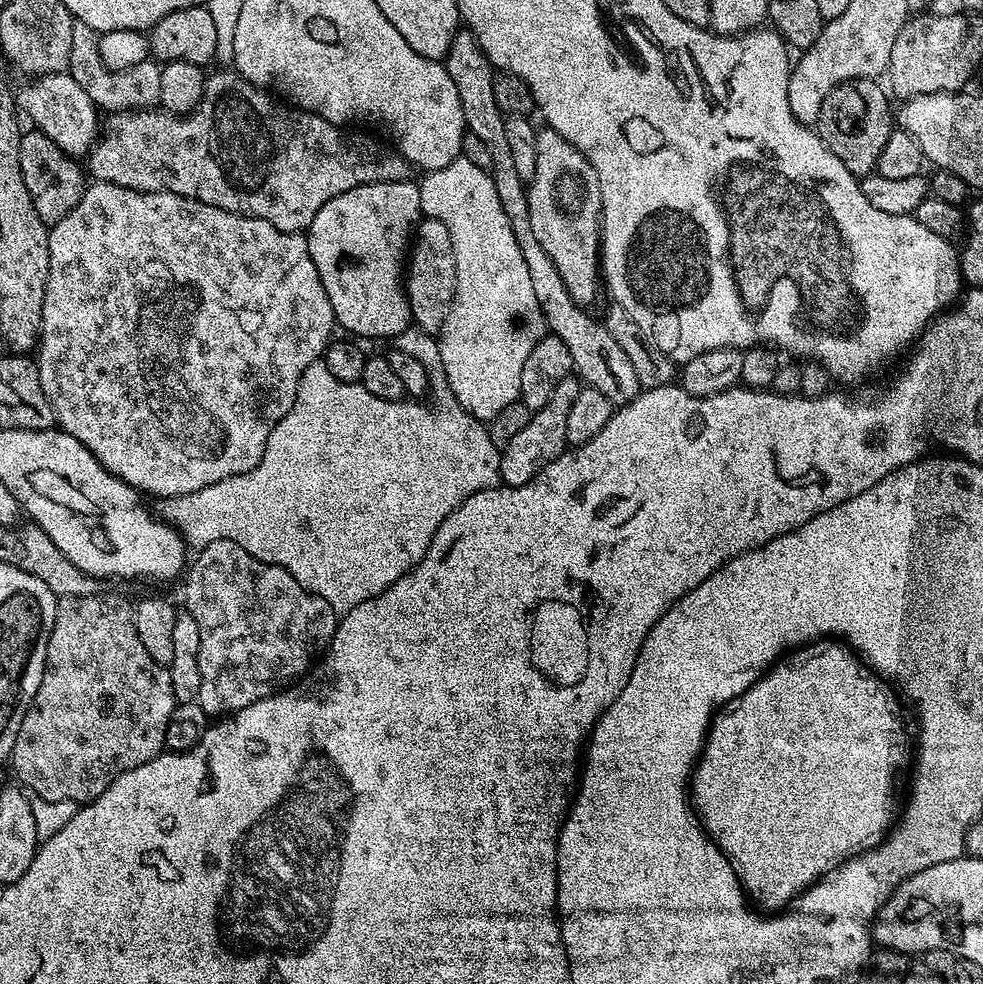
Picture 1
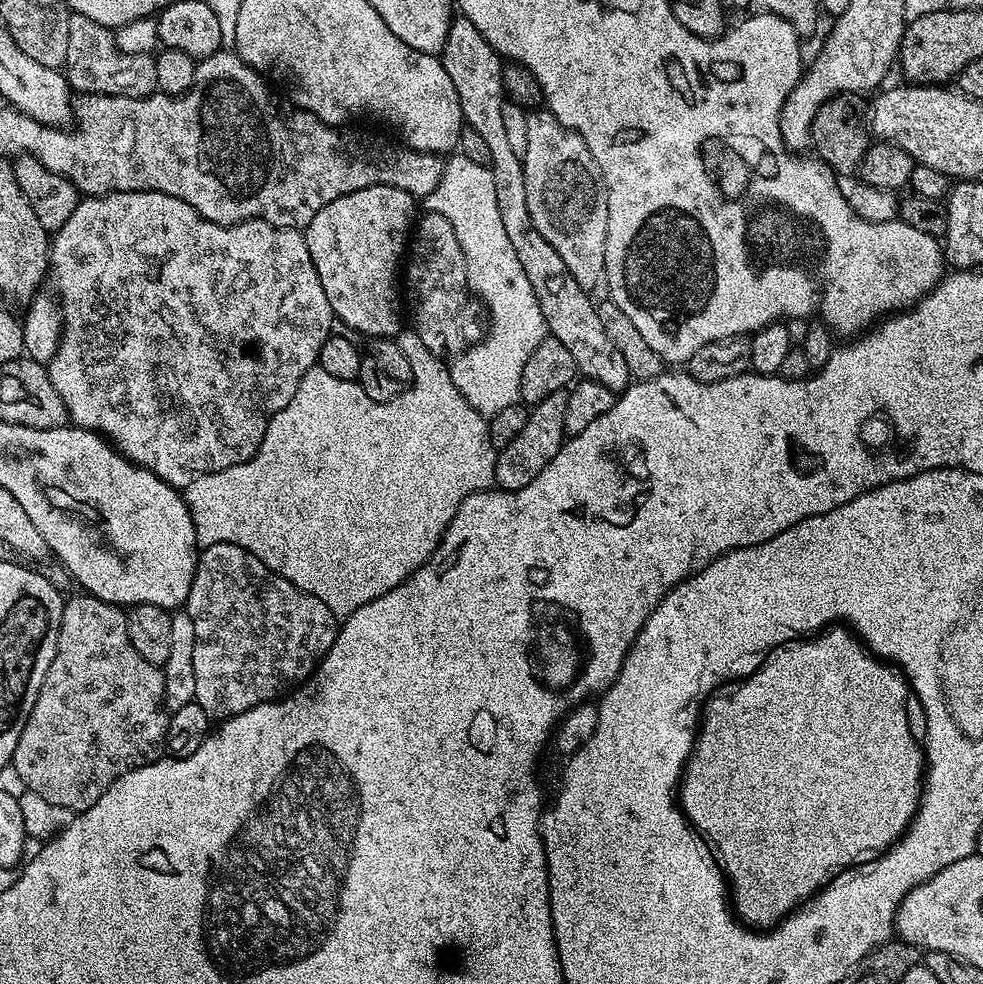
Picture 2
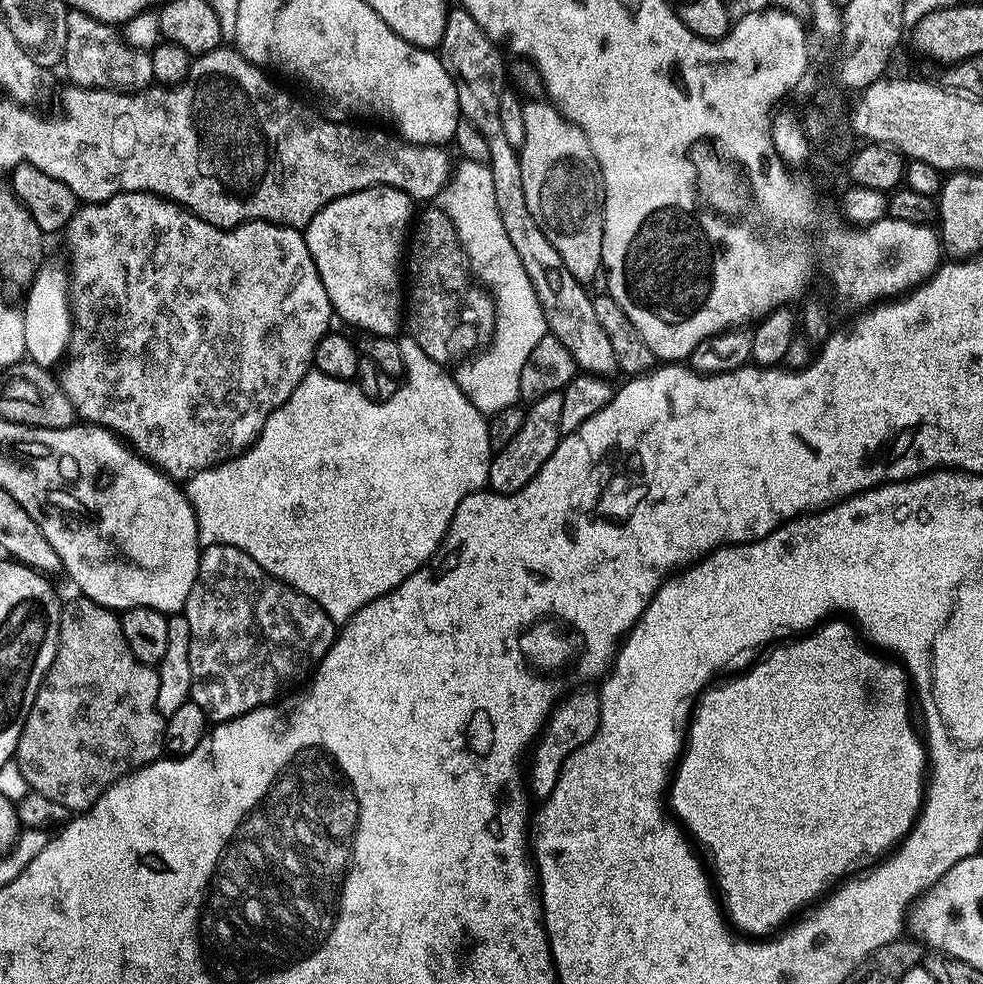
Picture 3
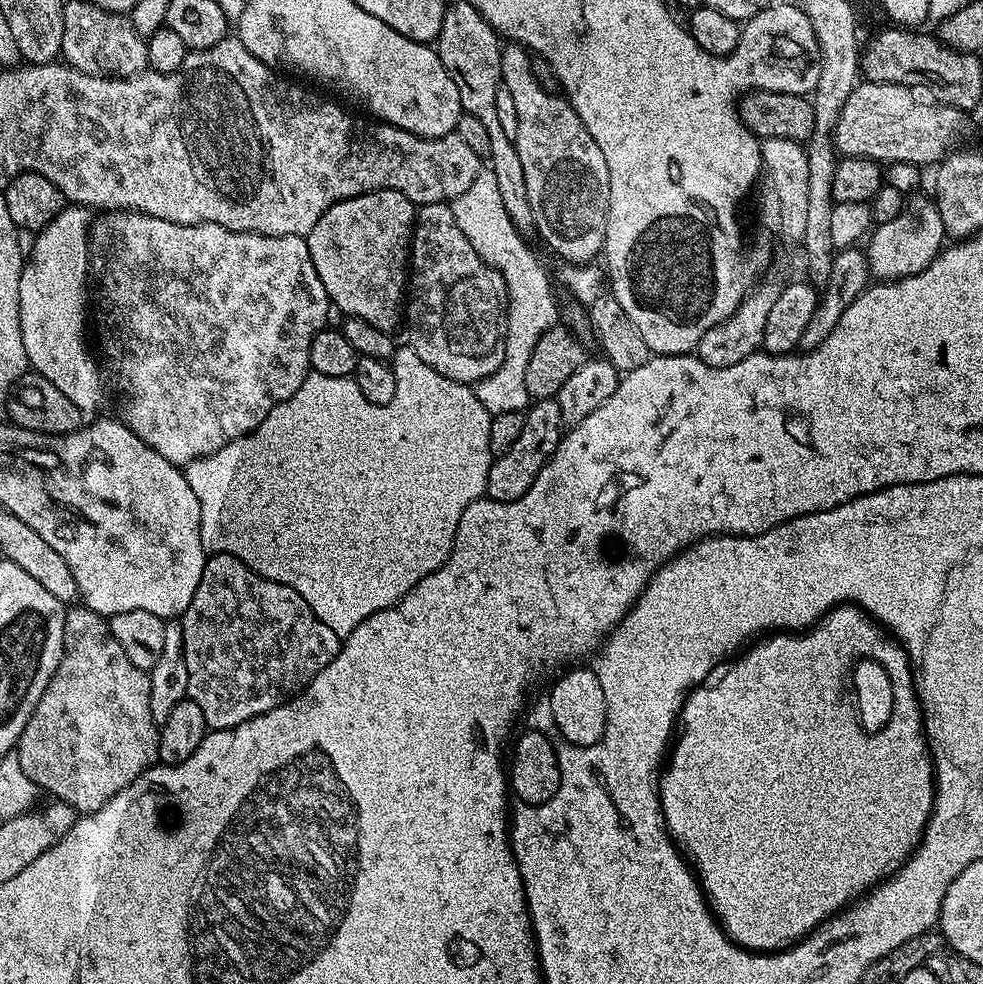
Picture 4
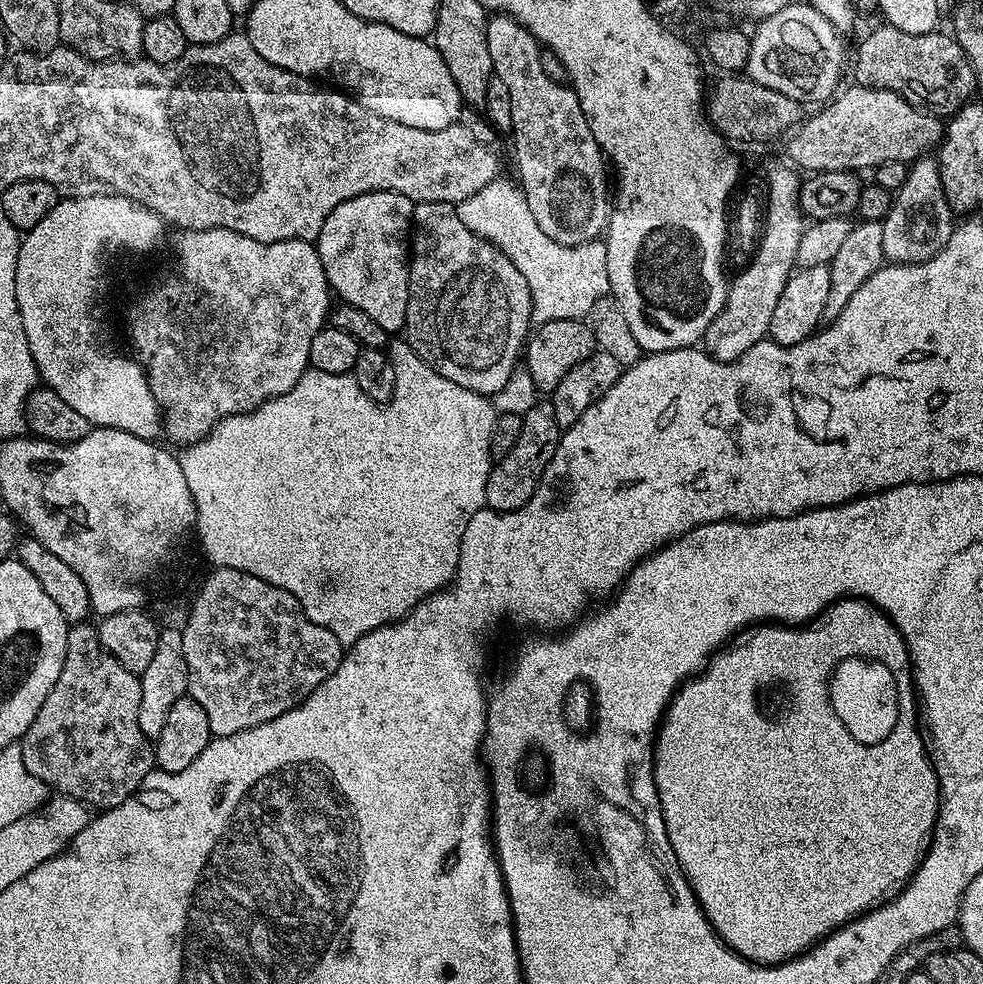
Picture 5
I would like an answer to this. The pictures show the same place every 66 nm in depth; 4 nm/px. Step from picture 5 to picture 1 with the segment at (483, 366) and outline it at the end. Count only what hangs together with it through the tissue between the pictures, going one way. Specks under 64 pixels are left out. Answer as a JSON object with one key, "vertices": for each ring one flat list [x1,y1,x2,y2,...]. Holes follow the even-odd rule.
{"vertices":[[421,219,414,229,410,251,406,256,406,295,408,308,412,311,411,323,429,334,439,333,440,327,444,325,448,307,452,305,455,289,456,267,450,234,446,226,442,226,442,222]]}

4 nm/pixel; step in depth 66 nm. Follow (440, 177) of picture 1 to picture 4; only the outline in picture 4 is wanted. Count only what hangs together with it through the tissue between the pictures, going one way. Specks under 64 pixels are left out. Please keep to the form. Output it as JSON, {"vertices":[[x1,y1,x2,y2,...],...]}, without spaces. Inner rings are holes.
{"vertices":[[481,170,478,178,470,182,470,188,458,194,458,198,451,201,450,207,454,222,458,222,458,230,466,234,470,246,478,250,478,254,491,268,497,268,503,274,508,287,504,361,498,370,494,370,494,374,476,381,476,397,493,416,507,411,524,412,530,404,526,390,526,366,530,363,530,354,534,354,538,338,542,338,546,330,557,327,562,316,561,305,556,305,552,280,548,277,543,262,536,257,535,250,524,241,527,239,514,226,510,214,506,212,498,182,490,170]]}

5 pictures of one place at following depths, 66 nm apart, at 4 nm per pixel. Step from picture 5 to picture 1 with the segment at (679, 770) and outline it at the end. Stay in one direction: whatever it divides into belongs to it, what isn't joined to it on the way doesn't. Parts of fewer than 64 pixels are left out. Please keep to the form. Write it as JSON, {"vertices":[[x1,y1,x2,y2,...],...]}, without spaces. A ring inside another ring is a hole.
{"vertices":[[821,638,815,642,809,642,795,650,789,651,775,666,769,667,764,675,759,680,755,680,750,687,747,688,740,696,735,696,727,704,723,705,713,715,711,724,706,728,706,739,702,745,702,751,699,753,698,759,694,765,694,771,690,777,690,800,696,809,696,815,700,818,700,823,703,824,705,832,708,833,709,838,715,842,724,852,725,858,732,863,732,869,740,884,744,888,744,895,757,909,760,910,784,910,789,907,790,902,795,901,796,897,800,895,817,880,821,880,826,873,834,871,838,865,844,864,852,856,861,856,863,852,868,852,875,848,881,840,884,839,886,833,889,831,890,825,893,823,894,817,898,812,898,804,896,808,896,788,892,783,896,780,896,771,900,768,900,763,904,759,909,759,910,744,908,748,908,736,904,733,904,724,900,721,900,704,901,701,896,701,897,693,894,691,893,685,887,679,881,678,877,673,873,672,863,660,860,659,857,653,853,652,851,648,845,646,843,643,837,642,832,638],[840,780,885,780,888,784,840,784]]}

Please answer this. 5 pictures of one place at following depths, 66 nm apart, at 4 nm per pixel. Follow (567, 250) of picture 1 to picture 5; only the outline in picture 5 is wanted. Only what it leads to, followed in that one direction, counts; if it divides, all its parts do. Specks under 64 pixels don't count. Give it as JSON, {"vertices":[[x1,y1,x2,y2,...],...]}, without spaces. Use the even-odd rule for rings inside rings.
{"vertices":[[496,14,489,19,488,45,495,79,506,82,506,91,510,93,510,139,516,147,516,172,520,175,518,183,524,189,524,197,530,206,530,214,534,214,534,222,538,222,538,226,542,226,544,233,554,238,554,242,566,246,578,246,601,239,614,207,610,199,610,180,609,177,608,180,604,177,606,157,594,134,590,134,590,126,586,122,586,114,582,114,576,92,567,83,559,84,544,69,544,64,540,61,540,41,514,17]]}

